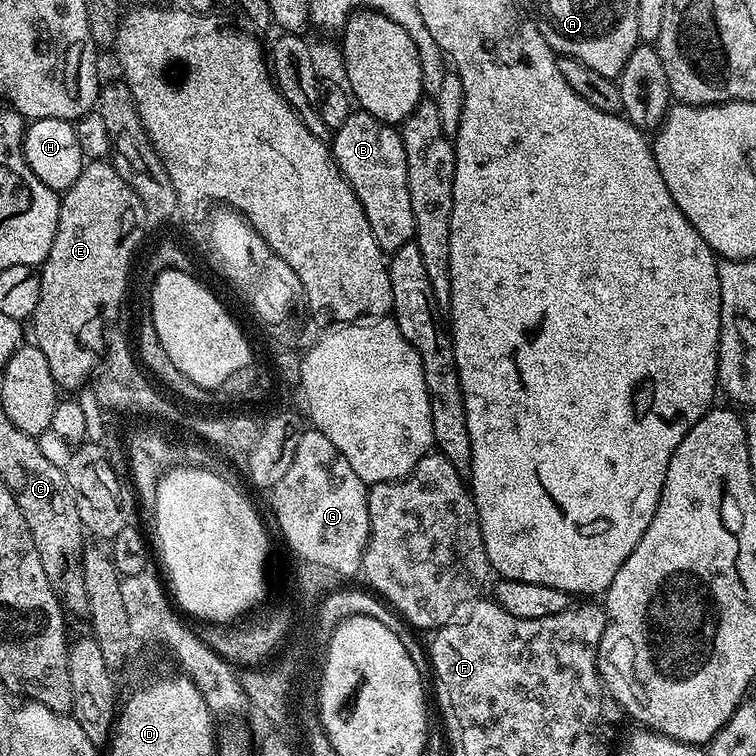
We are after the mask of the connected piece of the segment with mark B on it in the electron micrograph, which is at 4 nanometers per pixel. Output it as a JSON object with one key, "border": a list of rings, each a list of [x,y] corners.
{"border":[[[354,110],[350,118],[335,129],[330,147],[340,173],[348,179],[366,214],[366,222],[370,222],[370,230],[374,230],[380,251],[391,254],[413,243],[416,235],[414,210],[410,206],[406,150],[399,131],[393,125],[374,118],[369,112]]]}

